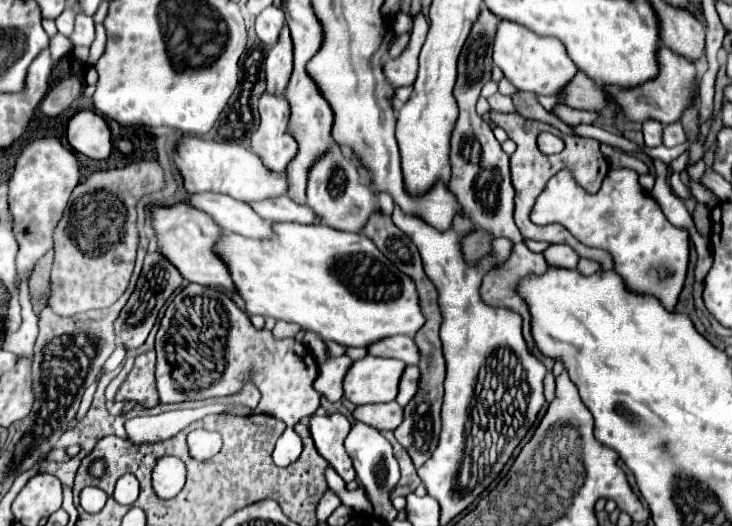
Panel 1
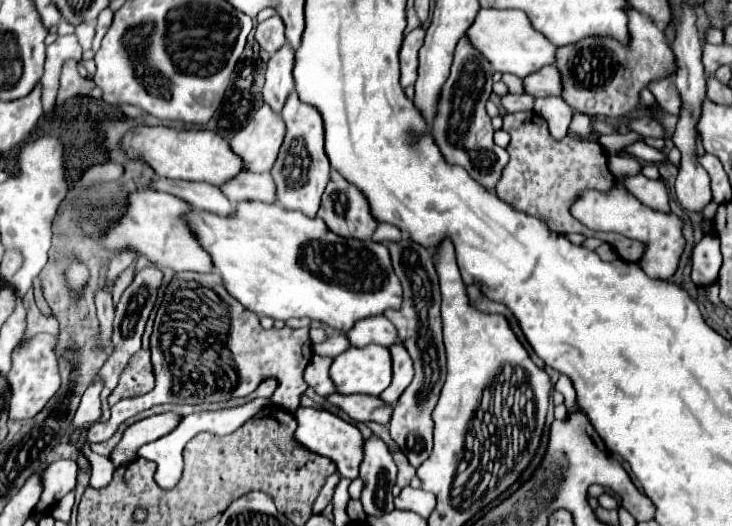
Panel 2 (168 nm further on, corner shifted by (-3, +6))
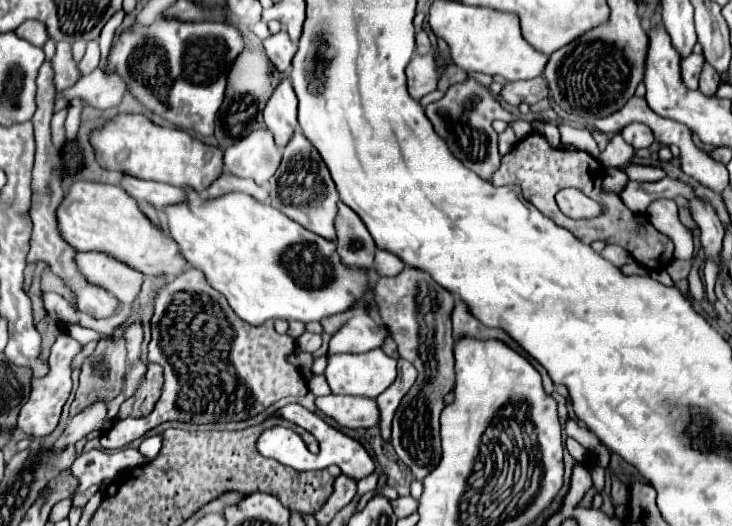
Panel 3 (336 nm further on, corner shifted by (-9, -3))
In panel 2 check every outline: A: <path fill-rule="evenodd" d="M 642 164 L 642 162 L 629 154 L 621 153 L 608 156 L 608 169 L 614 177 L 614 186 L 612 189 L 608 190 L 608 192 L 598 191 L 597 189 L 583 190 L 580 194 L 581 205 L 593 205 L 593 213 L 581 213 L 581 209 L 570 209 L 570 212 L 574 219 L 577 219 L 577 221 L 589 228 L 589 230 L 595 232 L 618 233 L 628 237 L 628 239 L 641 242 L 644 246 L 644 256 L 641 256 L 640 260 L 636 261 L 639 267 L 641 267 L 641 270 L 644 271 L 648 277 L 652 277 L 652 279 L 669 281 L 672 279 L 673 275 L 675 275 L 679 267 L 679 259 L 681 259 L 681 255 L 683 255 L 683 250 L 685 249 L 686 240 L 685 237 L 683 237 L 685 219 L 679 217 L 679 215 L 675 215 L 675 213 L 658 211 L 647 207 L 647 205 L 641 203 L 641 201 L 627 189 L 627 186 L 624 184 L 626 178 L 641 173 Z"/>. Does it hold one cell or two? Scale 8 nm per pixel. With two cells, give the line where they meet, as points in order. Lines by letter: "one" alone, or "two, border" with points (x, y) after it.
A: one

